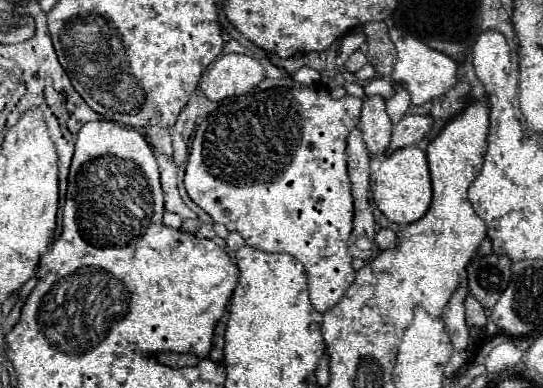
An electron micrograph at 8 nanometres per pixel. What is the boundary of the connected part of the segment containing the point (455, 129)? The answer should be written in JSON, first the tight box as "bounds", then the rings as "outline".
{"bounds":[371,96,487,330],"outline":[[[469,96],[465,106],[443,126],[443,130],[425,150],[433,188],[429,210],[423,214],[423,218],[403,228],[399,246],[395,250],[385,250],[371,262],[377,276],[377,304],[389,314],[391,322],[399,330],[409,326],[415,304],[421,304],[431,316],[441,314],[441,308],[451,300],[459,286],[459,276],[467,268],[471,256],[485,236],[483,220],[467,202],[467,186],[483,162],[487,130],[487,104],[481,98]]]}

